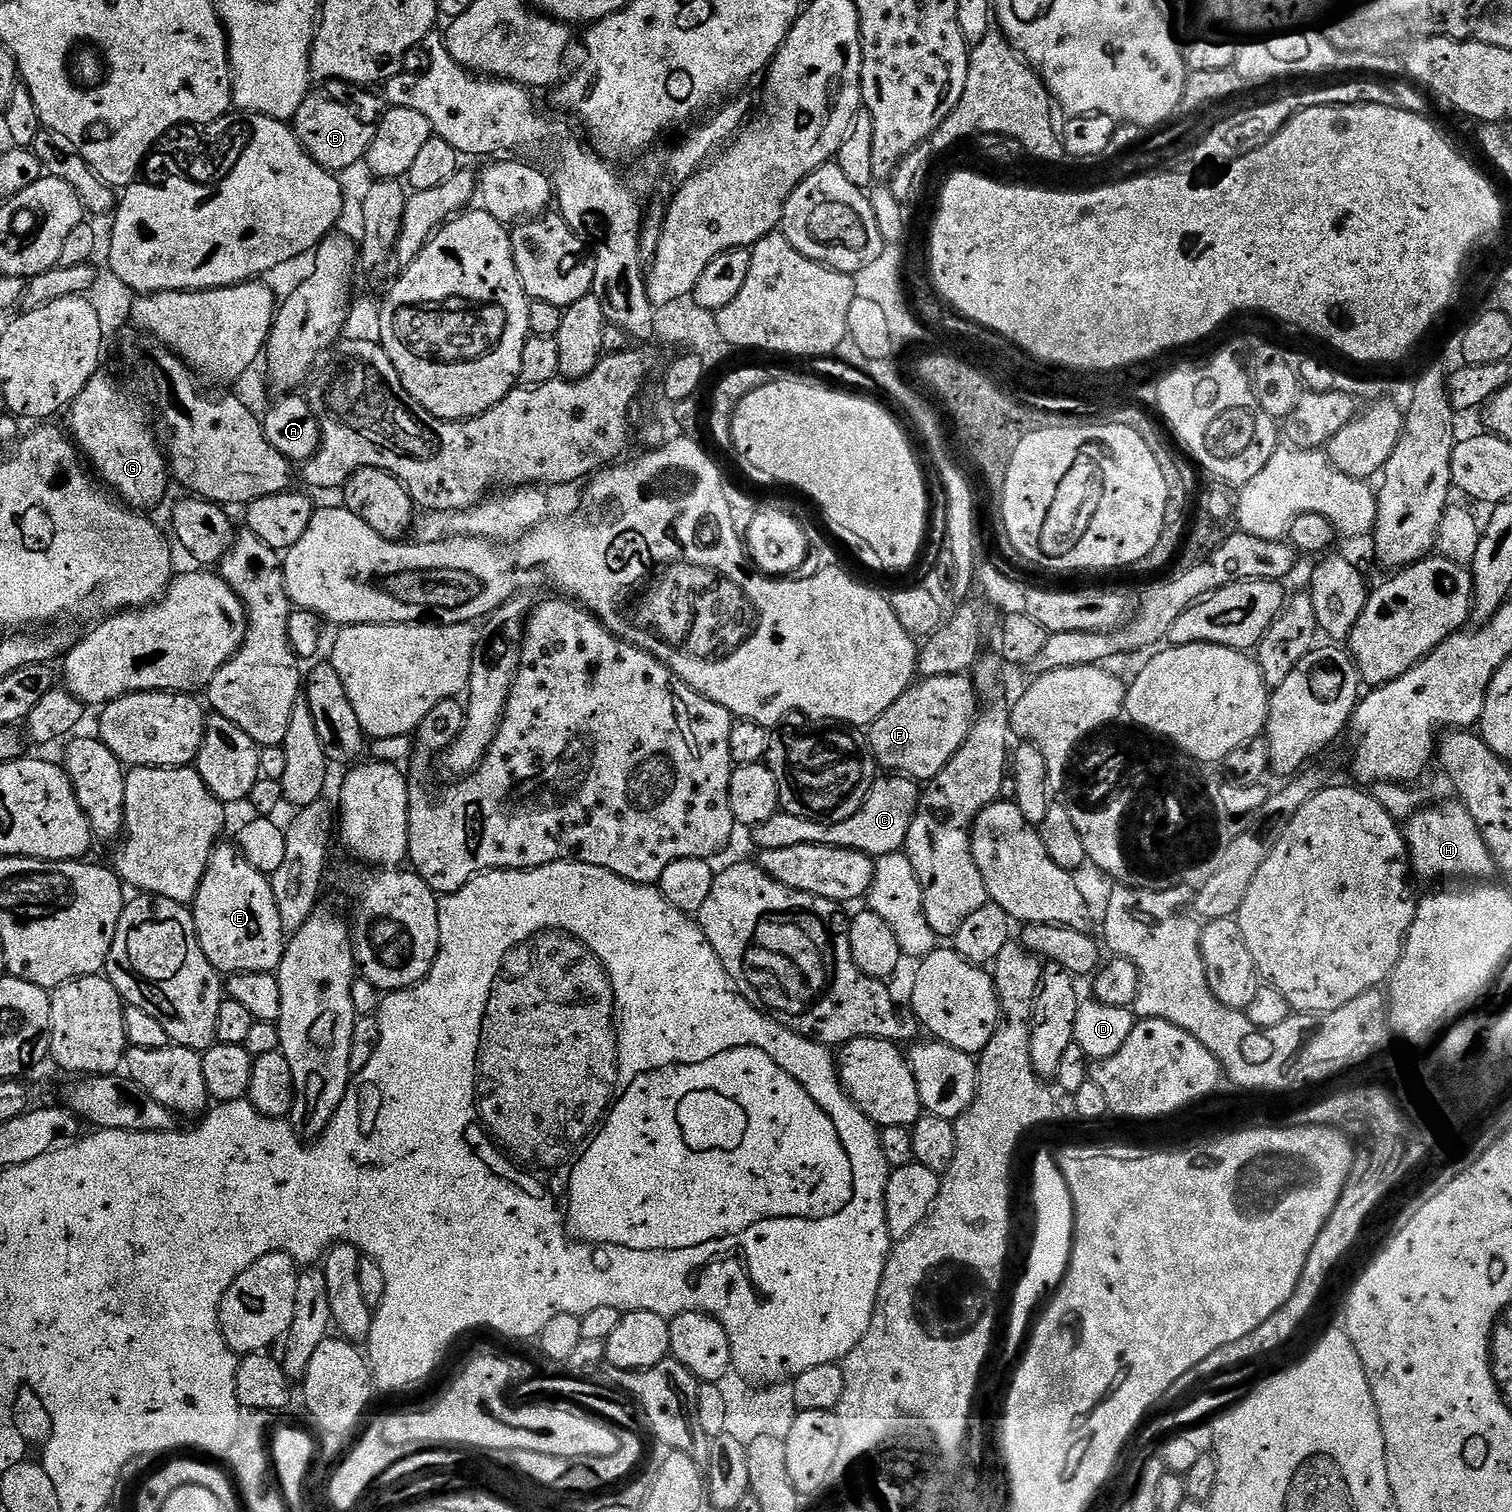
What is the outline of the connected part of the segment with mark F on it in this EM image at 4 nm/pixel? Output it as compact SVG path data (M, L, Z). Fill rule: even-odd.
M967 675L920 678L912 687L905 690L902 698L898 698L898 702L890 706L890 710L886 710L886 714L879 716L870 725L866 732L868 745L871 746L877 765L881 769L892 774L910 776L917 782L927 782L934 779L948 765L954 754L958 754L962 742L966 742L970 734L977 715L976 685Z

